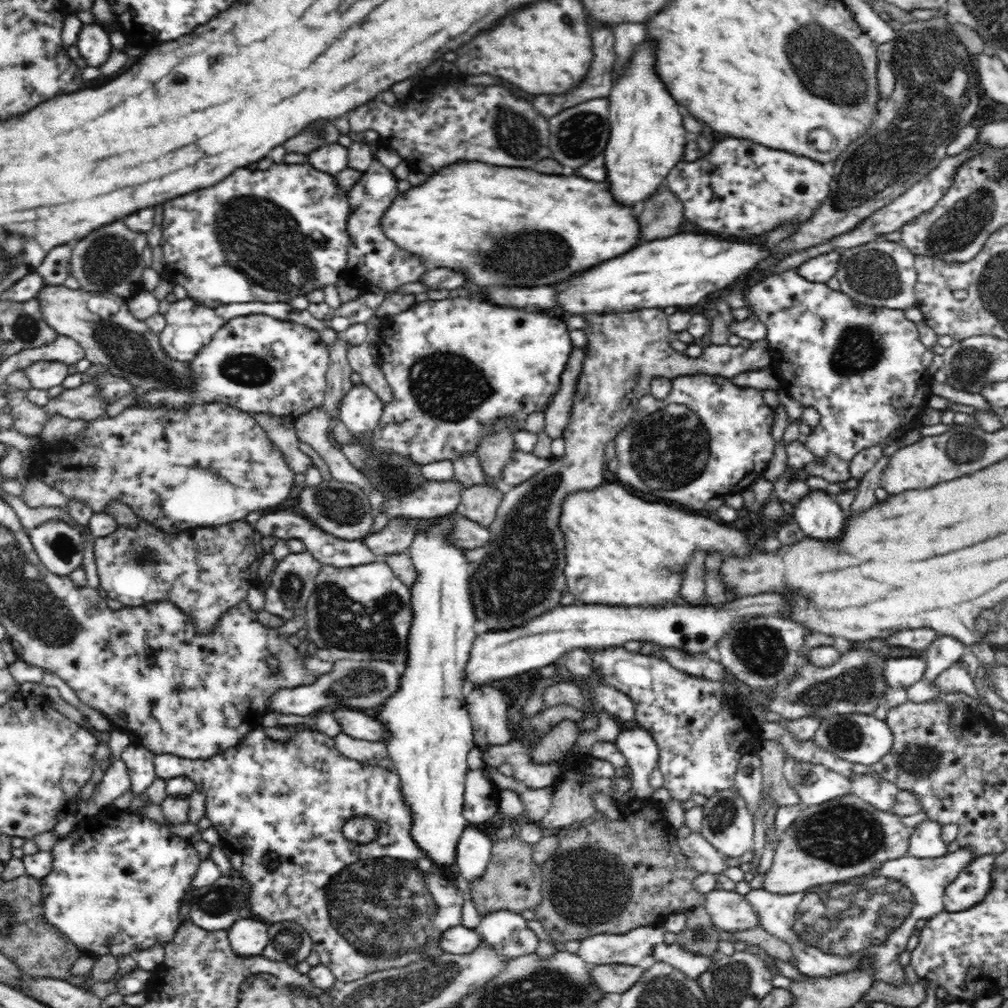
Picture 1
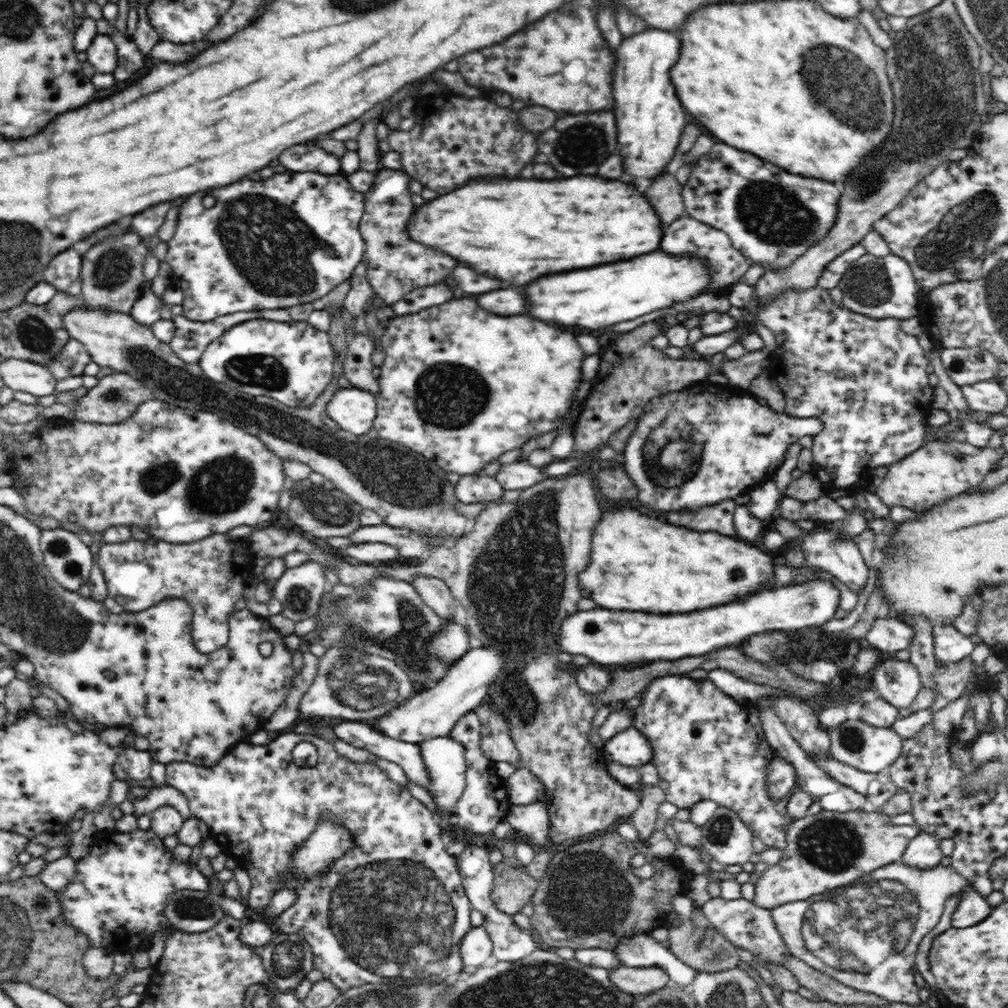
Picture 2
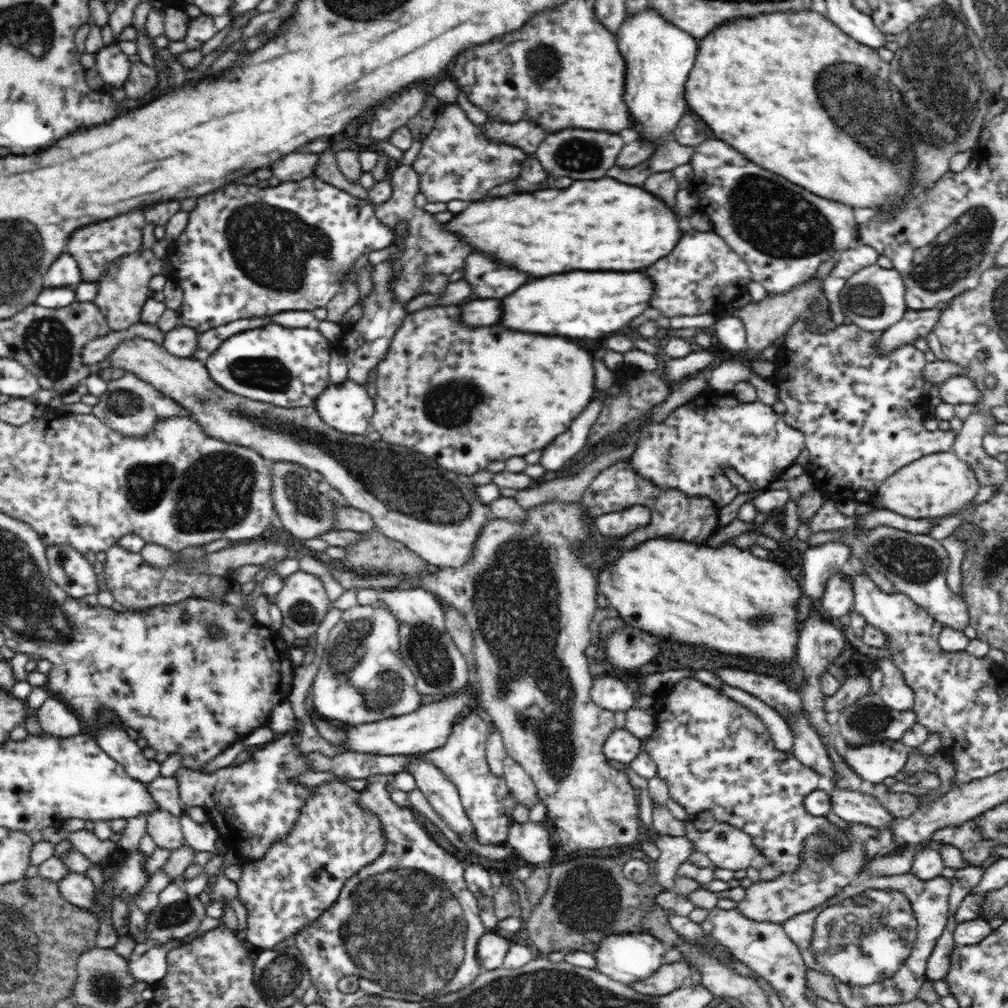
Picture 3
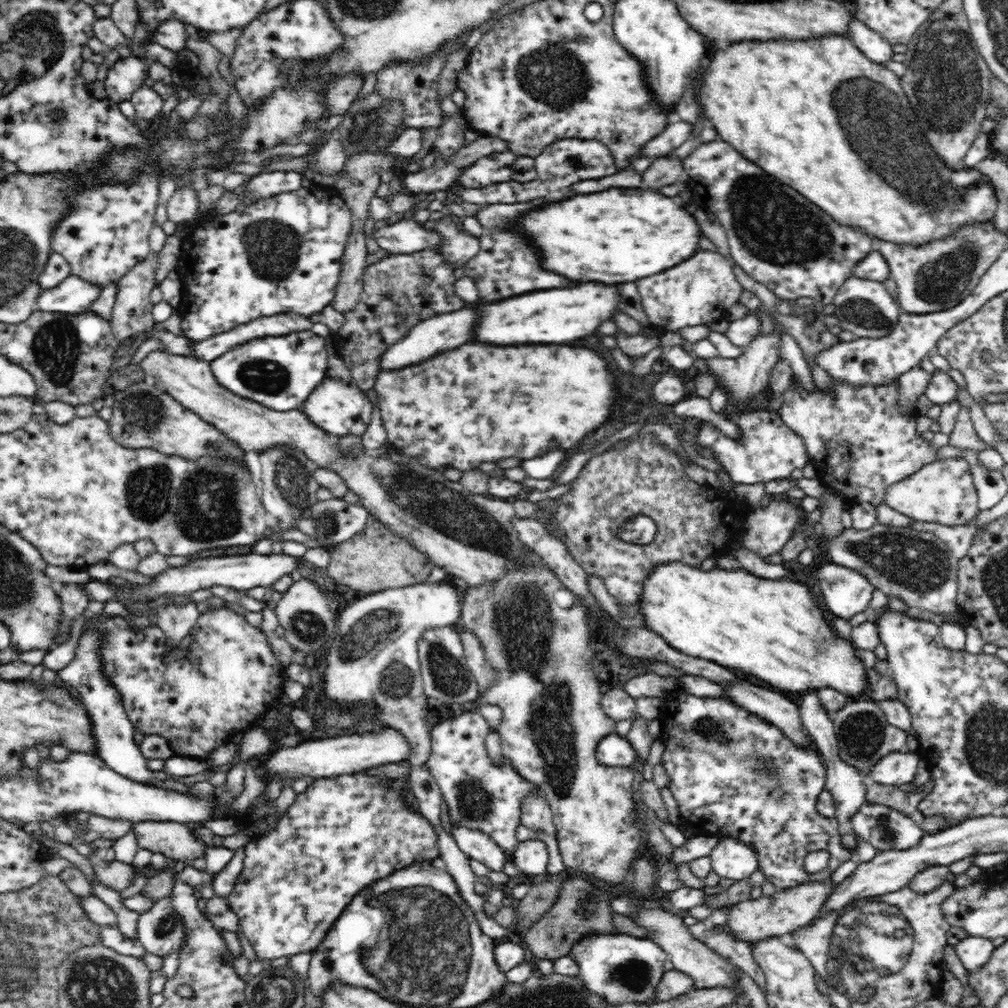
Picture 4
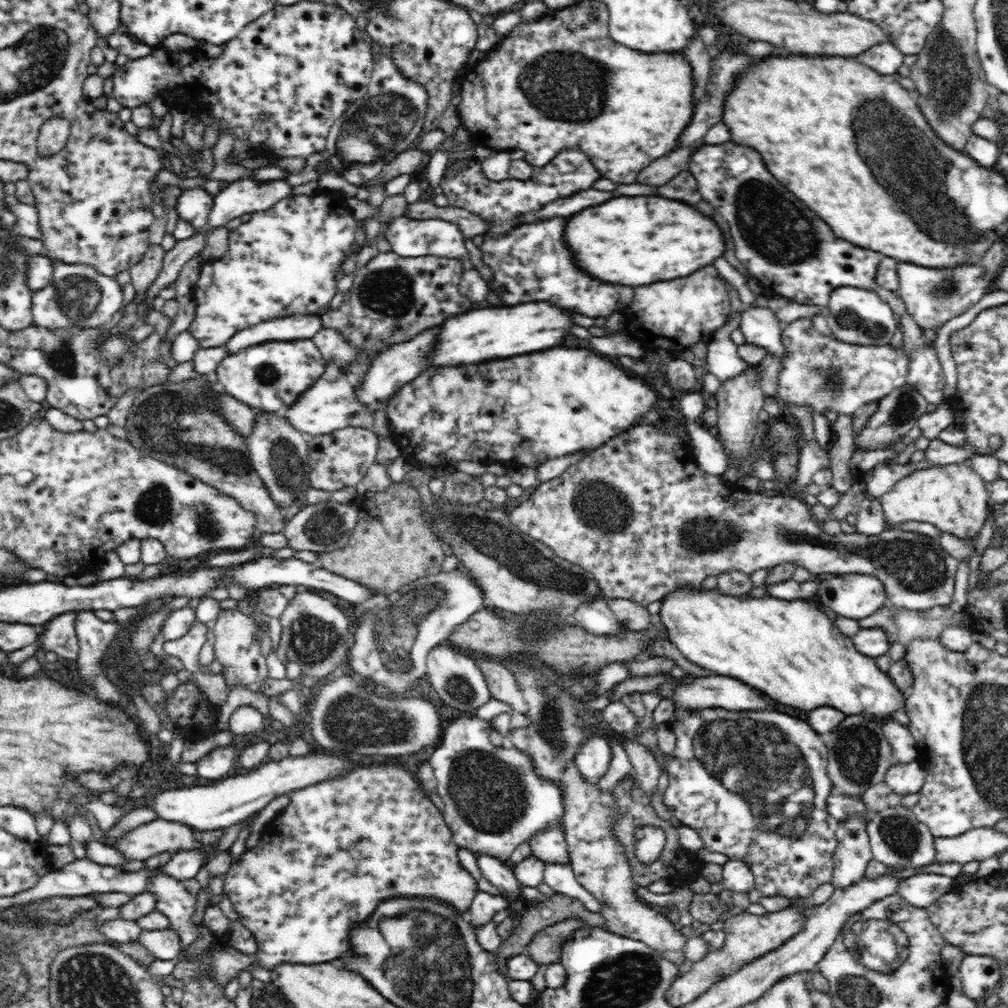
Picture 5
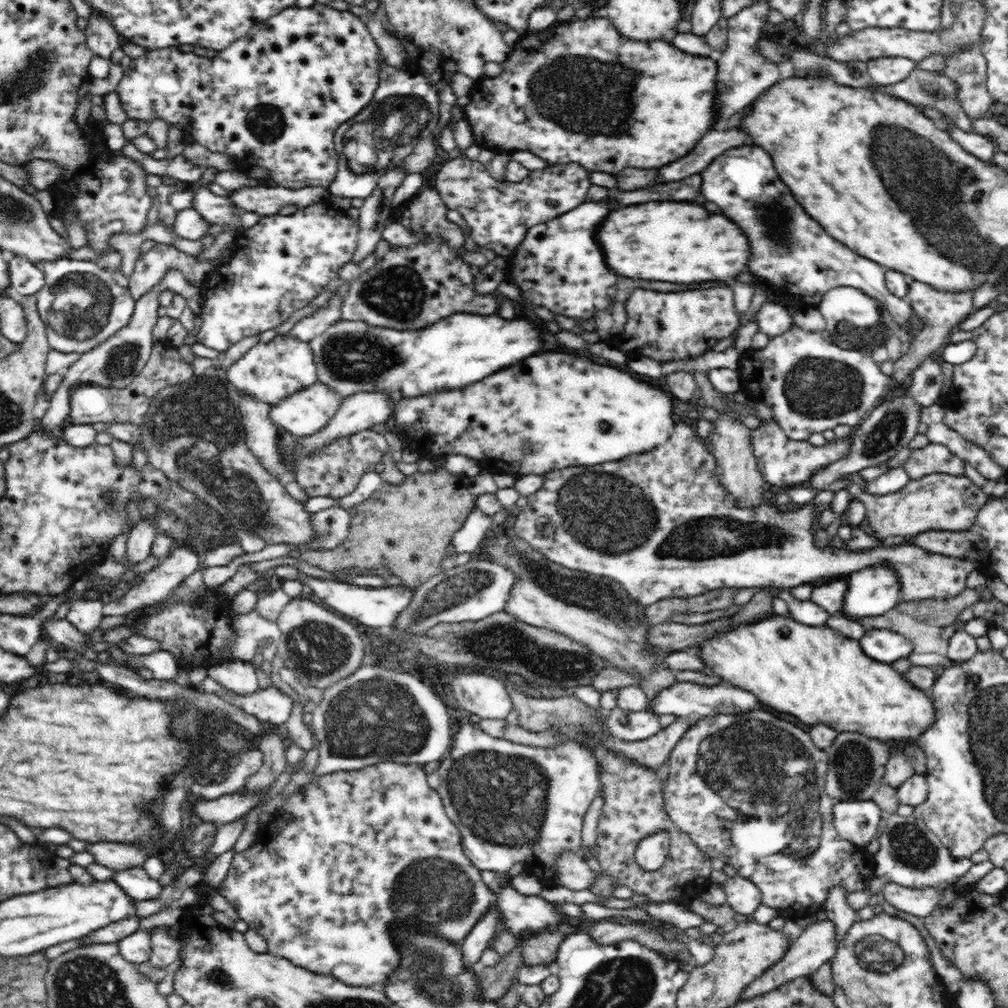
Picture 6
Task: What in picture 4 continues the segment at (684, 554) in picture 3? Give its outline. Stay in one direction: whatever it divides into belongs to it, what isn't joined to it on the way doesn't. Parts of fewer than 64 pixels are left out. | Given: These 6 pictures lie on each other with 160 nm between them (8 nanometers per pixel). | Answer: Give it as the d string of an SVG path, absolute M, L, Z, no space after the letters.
M666 562L656 564L648 574L638 602L645 616L646 629L660 635L666 643L681 653L713 662L733 670L740 670L753 682L762 680L765 687L780 694L806 695L811 691L832 689L848 700L861 700L869 690L867 668L856 656L852 643L832 632L808 587L799 578L767 580L758 578L745 568L740 570L702 571L690 564Z

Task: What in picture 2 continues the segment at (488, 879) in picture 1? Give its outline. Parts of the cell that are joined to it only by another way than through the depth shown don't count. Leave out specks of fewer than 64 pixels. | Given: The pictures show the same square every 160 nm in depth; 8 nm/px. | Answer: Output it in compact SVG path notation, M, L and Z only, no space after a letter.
M514 858L505 860L494 868L494 888L491 900L499 912L510 916L520 913L530 903L538 889L539 881L534 880L526 867Z

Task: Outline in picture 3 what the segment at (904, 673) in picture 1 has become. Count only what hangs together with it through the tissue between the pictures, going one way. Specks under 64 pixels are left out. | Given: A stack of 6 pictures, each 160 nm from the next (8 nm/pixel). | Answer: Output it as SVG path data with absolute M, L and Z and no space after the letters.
M878 658L879 668L883 672L882 687L877 692L891 710L910 710L914 704L914 692L904 680L904 676L890 658Z

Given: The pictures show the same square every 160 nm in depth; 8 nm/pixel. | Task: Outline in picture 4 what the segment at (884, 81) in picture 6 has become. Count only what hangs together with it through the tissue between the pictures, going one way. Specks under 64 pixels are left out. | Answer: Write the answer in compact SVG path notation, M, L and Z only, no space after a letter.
M855 17L848 22L848 36L857 49L876 64L886 65L895 54L891 44L881 34L874 32Z

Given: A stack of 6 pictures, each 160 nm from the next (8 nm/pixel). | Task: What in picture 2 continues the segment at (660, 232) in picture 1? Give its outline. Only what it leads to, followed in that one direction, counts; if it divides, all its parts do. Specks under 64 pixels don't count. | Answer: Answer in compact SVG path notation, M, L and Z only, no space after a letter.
M666 171L666 174L654 178L644 194L658 210L658 216L664 224L670 224L672 220L687 215L682 198L682 185L672 171Z

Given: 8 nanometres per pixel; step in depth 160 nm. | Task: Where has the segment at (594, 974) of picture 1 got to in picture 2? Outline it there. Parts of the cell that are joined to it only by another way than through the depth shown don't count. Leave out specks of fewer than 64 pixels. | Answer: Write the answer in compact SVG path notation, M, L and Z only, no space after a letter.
M624 966L614 969L611 973L612 983L618 989L633 995L652 994L660 988L664 988L671 979L660 968L649 967L644 969L632 969Z

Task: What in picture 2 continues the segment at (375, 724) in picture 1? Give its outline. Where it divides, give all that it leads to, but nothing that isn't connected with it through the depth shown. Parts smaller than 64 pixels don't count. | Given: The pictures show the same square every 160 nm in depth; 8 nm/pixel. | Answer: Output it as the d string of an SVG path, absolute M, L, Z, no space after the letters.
M344 720L334 726L333 730L335 736L342 742L347 742L359 749L366 749L384 760L395 762L404 769L405 775L414 784L428 788L430 777L418 745L384 736L366 721Z

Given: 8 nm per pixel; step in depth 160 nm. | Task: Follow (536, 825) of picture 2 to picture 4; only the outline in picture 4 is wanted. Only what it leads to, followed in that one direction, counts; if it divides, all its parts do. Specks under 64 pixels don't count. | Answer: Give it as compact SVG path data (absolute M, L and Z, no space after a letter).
M540 837L517 842L510 858L520 873L530 879L538 879L546 874L549 861L548 847Z

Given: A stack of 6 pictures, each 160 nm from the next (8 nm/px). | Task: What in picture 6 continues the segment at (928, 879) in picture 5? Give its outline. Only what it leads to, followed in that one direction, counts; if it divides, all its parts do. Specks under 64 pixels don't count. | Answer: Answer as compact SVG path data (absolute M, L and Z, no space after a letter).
M889 882L883 888L884 898L892 907L923 920L935 912L944 889L929 887L928 889L912 889Z

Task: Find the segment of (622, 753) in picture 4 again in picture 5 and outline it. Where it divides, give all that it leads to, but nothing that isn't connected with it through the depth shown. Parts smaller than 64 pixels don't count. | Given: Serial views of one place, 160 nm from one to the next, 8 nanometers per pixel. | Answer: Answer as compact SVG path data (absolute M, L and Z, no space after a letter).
M594 736L580 745L575 763L586 782L597 784L598 780L606 774L611 758L608 741L600 736Z

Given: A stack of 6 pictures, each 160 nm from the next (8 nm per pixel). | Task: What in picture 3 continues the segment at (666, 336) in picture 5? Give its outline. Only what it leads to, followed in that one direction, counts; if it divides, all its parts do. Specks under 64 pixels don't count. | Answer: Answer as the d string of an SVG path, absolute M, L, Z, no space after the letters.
M684 232L680 244L668 258L652 264L646 274L654 282L650 306L662 317L700 316L747 293L752 281L748 265L715 232Z

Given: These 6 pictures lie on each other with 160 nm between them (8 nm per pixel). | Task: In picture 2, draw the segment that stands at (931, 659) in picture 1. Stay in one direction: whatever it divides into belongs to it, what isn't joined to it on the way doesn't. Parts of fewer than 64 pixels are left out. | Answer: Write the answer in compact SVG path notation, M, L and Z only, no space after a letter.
M952 624L933 627L934 655L940 663L953 663L970 657L975 647L969 636L956 630Z

